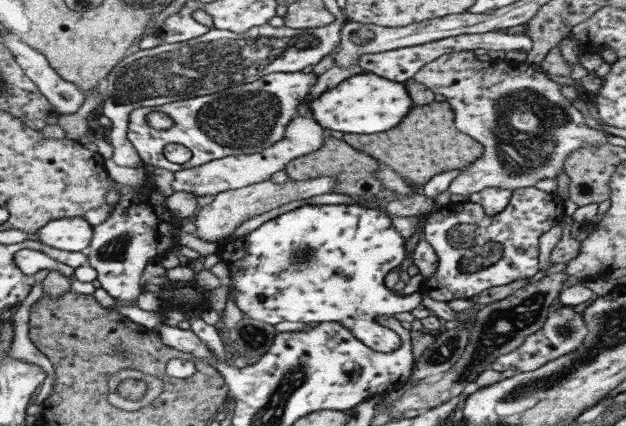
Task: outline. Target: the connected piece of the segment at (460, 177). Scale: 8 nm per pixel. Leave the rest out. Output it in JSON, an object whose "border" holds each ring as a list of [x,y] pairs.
{"border":[[[458,51],[439,56],[419,67],[412,78],[432,93],[444,96],[454,114],[454,127],[482,146],[481,156],[451,179],[446,189],[450,195],[465,197],[487,188],[501,188],[511,192],[517,188],[533,187],[539,180],[555,178],[563,170],[563,162],[569,152],[581,146],[601,146],[603,142],[607,143],[605,133],[585,125],[581,113],[559,92],[560,86],[531,63],[491,59],[480,62],[473,52]]]}

